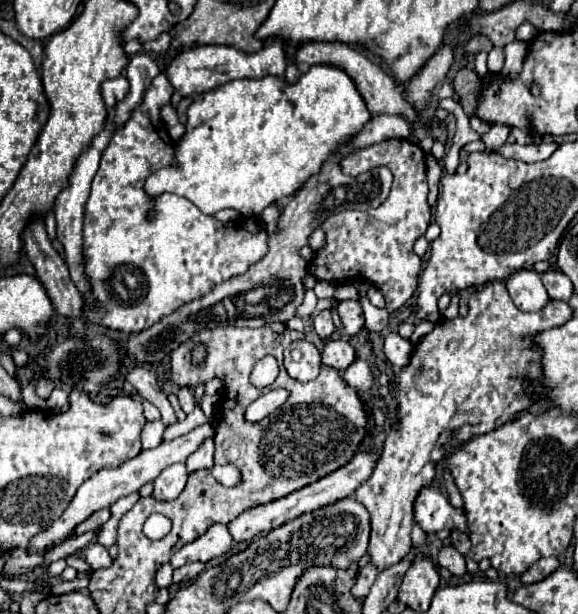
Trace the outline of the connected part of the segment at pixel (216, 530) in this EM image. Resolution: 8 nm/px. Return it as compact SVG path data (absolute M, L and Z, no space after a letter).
M212 524L198 540L182 546L170 560L172 568L182 568L188 562L208 562L224 556L232 546L232 538L224 524Z

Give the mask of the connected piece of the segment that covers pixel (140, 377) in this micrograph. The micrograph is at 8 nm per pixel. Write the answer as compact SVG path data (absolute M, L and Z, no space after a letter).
M134 366L132 370L128 370L126 380L138 390L138 394L140 394L144 400L152 402L152 404L160 410L162 422L164 422L166 426L178 422L178 418L176 418L176 414L174 414L174 408L172 408L172 404L168 402L166 392L164 392L164 390L160 388L160 384L158 384L156 374L152 374L152 372L150 372L148 368L144 368L144 366Z

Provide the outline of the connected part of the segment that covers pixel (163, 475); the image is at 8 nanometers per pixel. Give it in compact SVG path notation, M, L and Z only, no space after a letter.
M172 464L160 472L154 480L154 498L156 500L174 500L184 490L188 480L188 470L184 464Z

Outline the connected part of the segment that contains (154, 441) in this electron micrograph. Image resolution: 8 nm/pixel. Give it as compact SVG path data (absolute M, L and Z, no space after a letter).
M146 422L144 430L142 430L142 450L152 450L154 446L158 446L162 442L162 434L164 434L164 424L158 422Z

